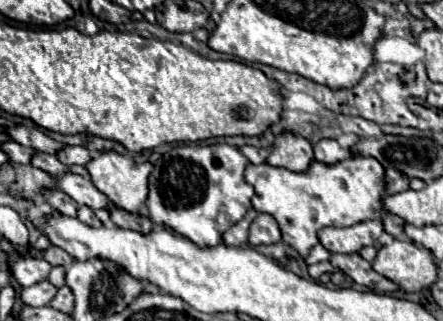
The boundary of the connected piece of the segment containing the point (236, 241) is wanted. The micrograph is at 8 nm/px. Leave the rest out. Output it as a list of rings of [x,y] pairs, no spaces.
[[[249,209],[247,215],[223,235],[223,243],[225,243],[225,245],[231,245],[231,247],[241,247],[241,245],[245,245],[245,243],[247,243],[249,225],[251,225],[251,221],[253,221],[255,217],[257,217],[257,211],[255,211],[255,209]]]

